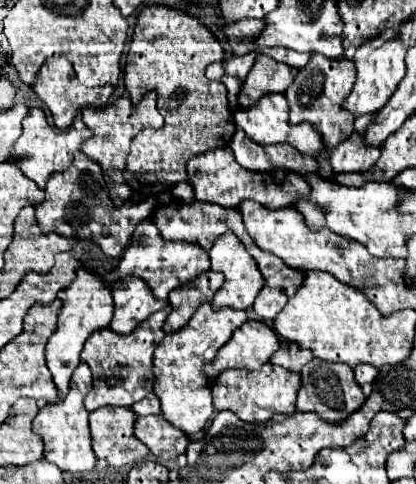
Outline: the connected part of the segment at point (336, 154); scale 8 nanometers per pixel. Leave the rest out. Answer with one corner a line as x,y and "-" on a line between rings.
373,116
357,118
351,138
345,140
343,144
335,146
335,150
331,150
331,164
333,164
335,174
367,172
375,166
375,162
381,154
381,148
363,146
363,134
365,134
365,128
371,122
371,118

